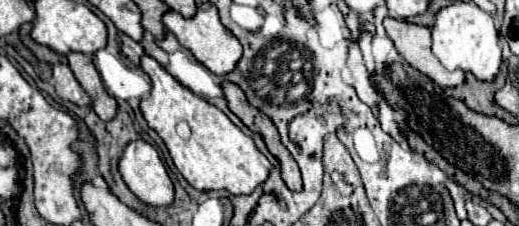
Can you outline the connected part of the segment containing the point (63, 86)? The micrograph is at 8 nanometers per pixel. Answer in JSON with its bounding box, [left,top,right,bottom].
[54,64,90,106]

